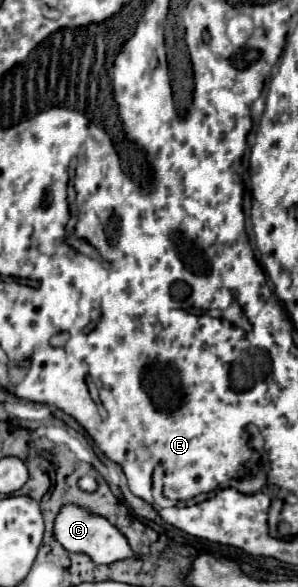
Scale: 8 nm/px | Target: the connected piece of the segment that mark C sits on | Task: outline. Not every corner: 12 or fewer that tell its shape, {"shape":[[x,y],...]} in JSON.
{"shape":[[63,505],[55,539],[93,563],[133,557],[127,537],[103,515]]}

